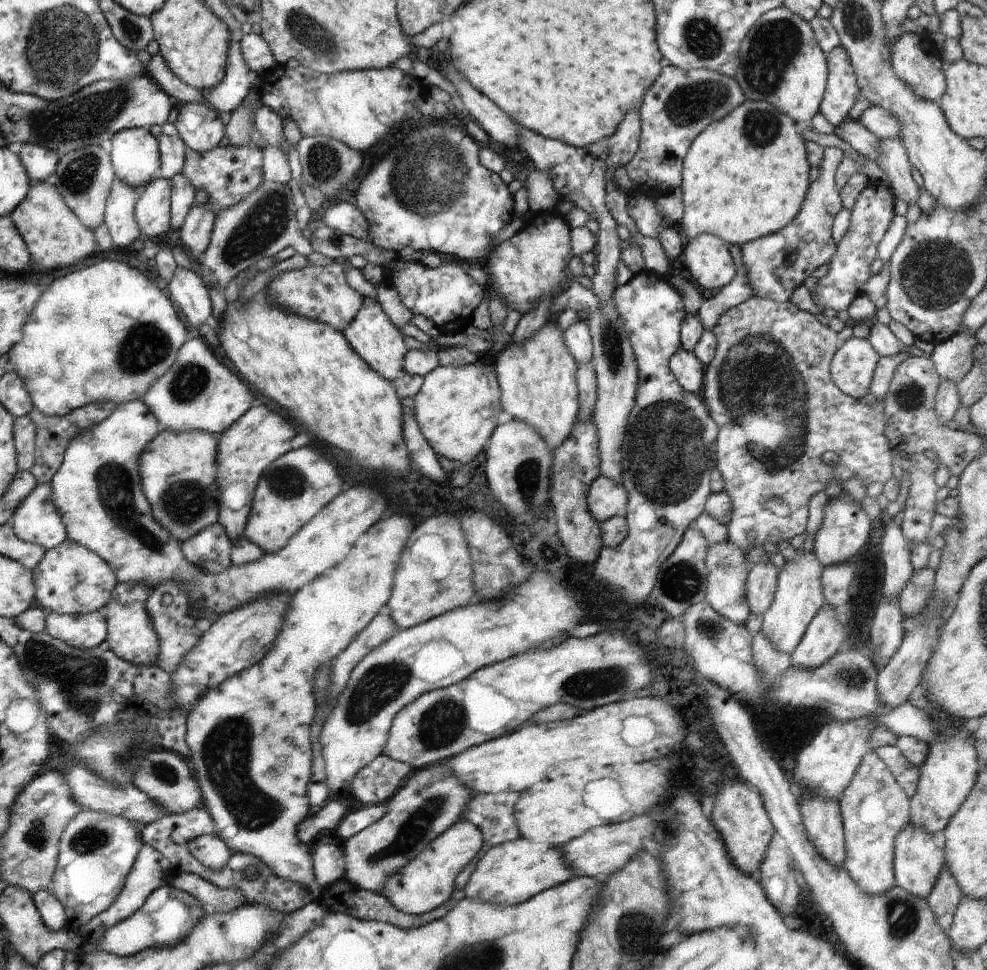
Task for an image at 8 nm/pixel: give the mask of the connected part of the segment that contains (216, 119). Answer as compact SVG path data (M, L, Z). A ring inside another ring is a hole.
M190 102L179 109L175 126L187 148L208 152L225 136L225 123L226 119L217 110Z

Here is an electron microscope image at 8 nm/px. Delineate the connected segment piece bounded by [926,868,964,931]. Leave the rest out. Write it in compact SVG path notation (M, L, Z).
M944 868L938 874L934 888L926 898L938 924L944 931L947 931L951 926L957 906L963 898L962 890L960 890L956 878L950 874L948 868Z

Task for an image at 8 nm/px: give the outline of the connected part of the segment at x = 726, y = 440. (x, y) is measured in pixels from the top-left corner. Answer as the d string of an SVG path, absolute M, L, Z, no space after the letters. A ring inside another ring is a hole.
M751 295L748 300L723 312L712 332L717 342L715 355L705 369L700 395L718 425L716 468L732 502L732 516L727 524L728 542L748 553L752 546L764 546L766 542L777 545L802 534L807 530L810 498L822 492L832 480L843 483L850 478L862 478L866 487L890 480L892 454L884 432L884 396L898 366L911 357L912 346L904 346L898 356L880 357L869 390L878 400L876 404L865 405L844 394L831 381L830 363L840 346L838 334L790 301L778 304ZM828 450L836 452L840 458L834 466L825 464L820 458Z

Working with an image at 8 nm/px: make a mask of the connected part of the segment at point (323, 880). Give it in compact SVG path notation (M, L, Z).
M339 843L312 844L312 864L314 876L323 888L344 878L344 853Z

